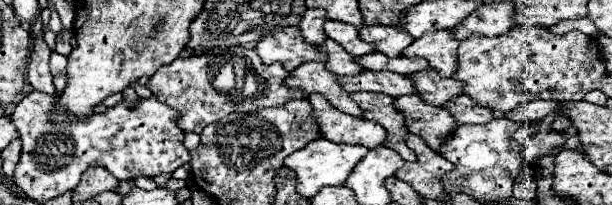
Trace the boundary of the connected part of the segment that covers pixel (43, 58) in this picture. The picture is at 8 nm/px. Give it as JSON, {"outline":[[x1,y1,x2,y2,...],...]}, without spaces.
{"outline":[[41,17,35,19,35,23,31,23,31,37,33,37,33,53,31,53,31,61,29,61,29,81,37,91,53,95,55,85,53,85,51,71,49,71,51,49,43,41]]}

